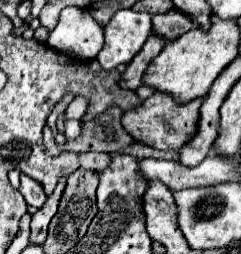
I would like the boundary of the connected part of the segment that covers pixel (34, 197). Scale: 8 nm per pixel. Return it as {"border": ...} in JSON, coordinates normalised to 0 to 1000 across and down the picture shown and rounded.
{"border":[[[91,685],[83,709],[91,709],[83,756],[91,756],[100,787],[108,787],[124,811],[141,811],[141,819],[174,819],[174,803],[191,795],[191,764],[183,764],[174,724],[158,724],[141,701],[124,701],[124,693],[108,693],[108,685]]]}

